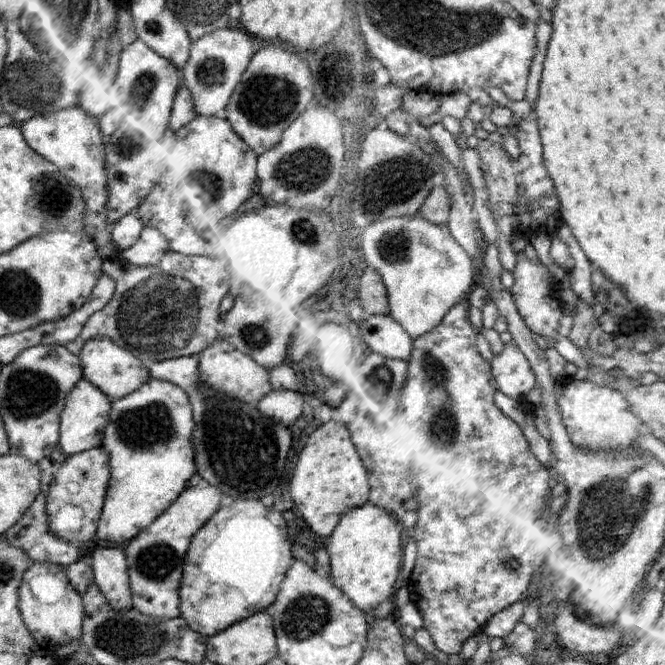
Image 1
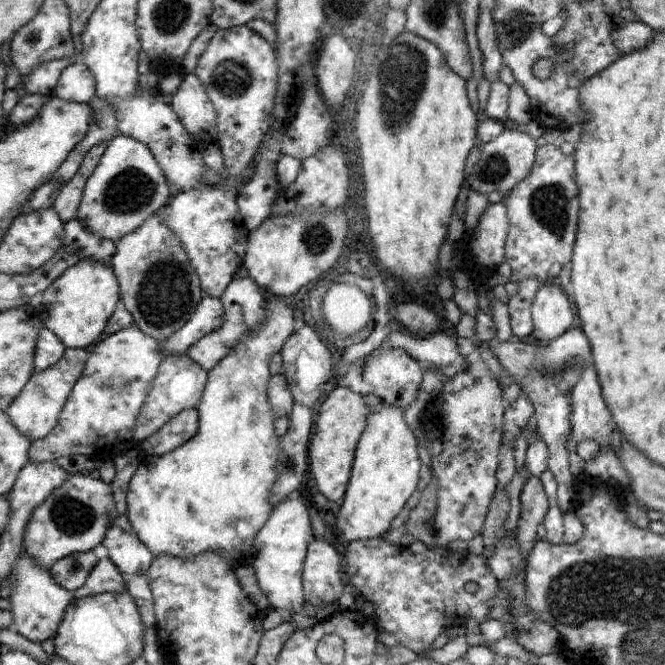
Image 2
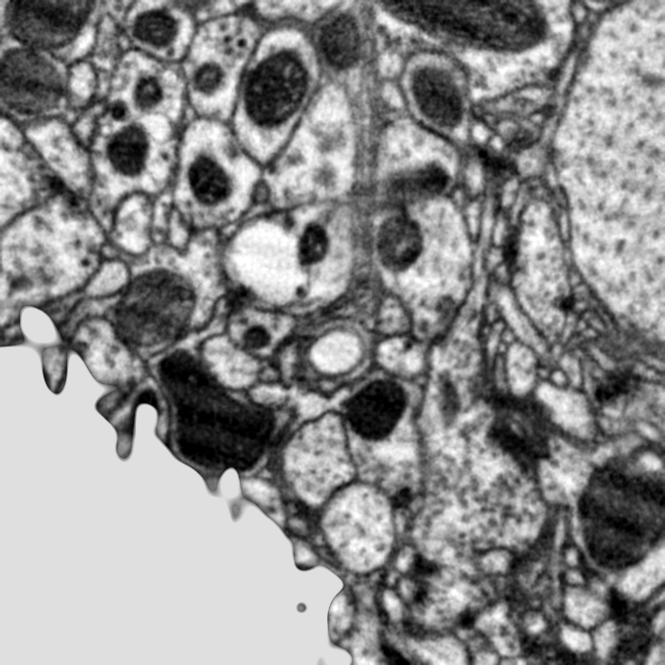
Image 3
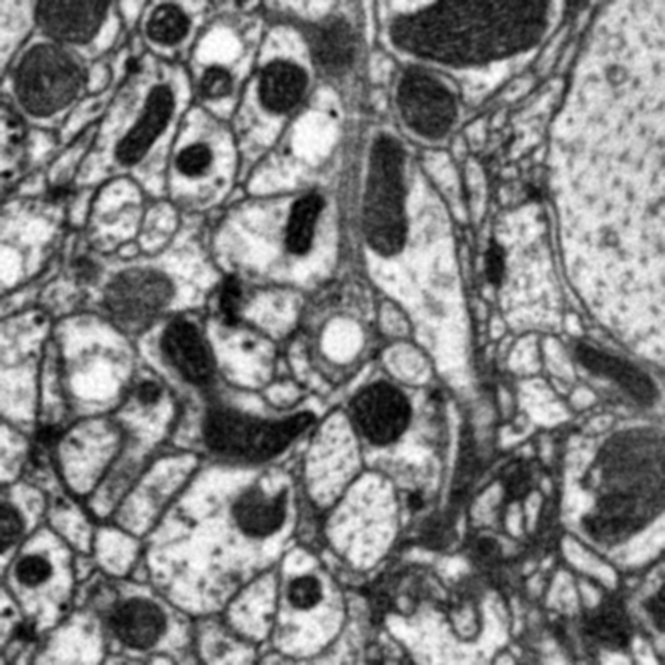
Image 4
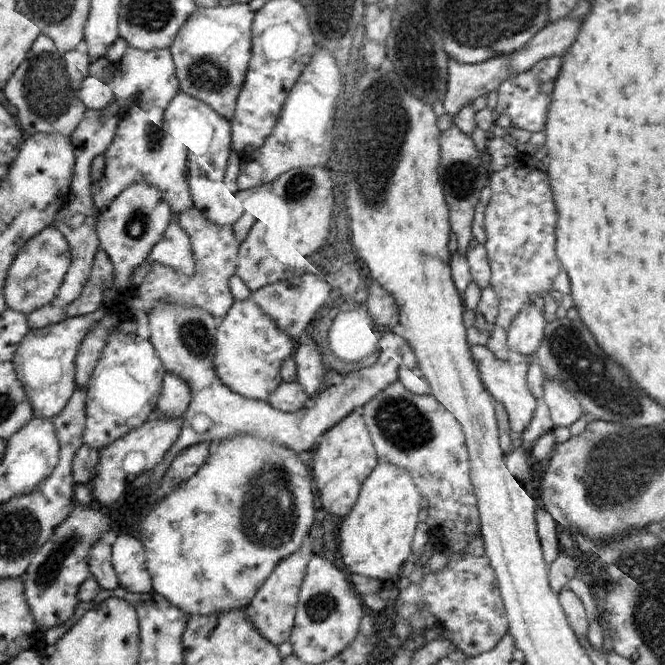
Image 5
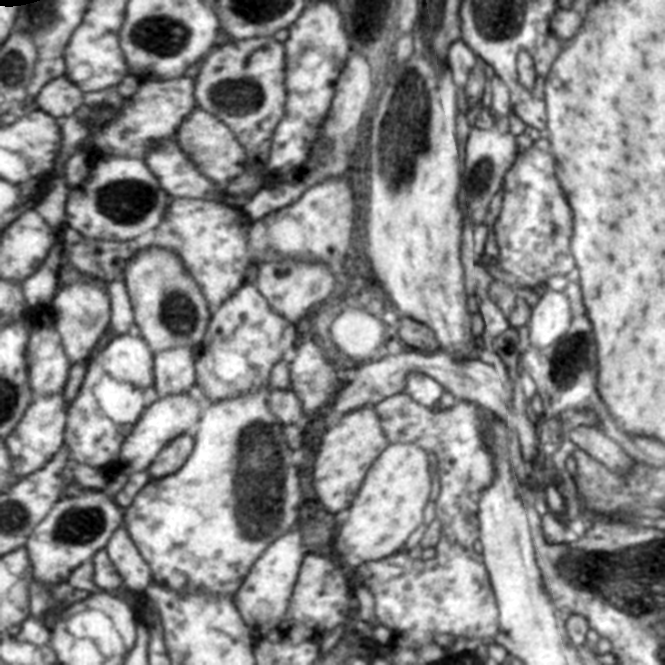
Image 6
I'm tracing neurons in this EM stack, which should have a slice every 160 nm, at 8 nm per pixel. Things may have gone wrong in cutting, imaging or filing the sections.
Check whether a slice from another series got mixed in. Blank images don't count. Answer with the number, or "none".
none

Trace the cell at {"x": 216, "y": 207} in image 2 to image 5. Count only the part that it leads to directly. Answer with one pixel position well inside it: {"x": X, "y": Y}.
{"x": 216, "y": 253}

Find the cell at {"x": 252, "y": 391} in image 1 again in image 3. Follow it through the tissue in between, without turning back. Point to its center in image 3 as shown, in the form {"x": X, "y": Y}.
{"x": 235, "y": 368}

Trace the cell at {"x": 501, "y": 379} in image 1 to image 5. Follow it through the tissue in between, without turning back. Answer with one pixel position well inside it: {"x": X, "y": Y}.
{"x": 525, "y": 337}

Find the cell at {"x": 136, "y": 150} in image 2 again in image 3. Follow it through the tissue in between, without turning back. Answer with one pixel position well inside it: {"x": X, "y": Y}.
{"x": 133, "y": 230}

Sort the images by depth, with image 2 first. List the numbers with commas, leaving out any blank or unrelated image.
2, 6, 5, 4, 3, 1

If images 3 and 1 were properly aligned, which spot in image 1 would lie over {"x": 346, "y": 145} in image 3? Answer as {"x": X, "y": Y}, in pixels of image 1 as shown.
{"x": 337, "y": 143}

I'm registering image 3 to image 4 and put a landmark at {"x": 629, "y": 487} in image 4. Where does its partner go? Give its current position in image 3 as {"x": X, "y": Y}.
{"x": 626, "y": 501}

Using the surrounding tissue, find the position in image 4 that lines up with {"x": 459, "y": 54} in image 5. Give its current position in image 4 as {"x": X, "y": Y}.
{"x": 467, "y": 76}

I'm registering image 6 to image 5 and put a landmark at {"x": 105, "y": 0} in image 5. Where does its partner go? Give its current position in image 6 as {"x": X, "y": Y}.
{"x": 101, "y": 30}

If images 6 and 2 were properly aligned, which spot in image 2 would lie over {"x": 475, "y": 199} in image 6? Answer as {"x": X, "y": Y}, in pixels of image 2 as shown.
{"x": 478, "y": 204}

